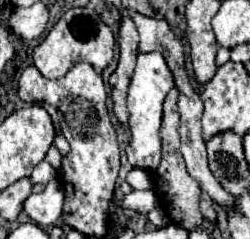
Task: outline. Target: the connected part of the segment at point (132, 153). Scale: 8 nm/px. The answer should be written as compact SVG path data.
M150 52L140 54L138 64L128 88L128 112L130 112L130 144L126 148L128 162L134 168L142 168L146 172L154 172L160 164L160 124L162 124L162 104L166 94L176 88L174 76L168 70L162 54Z

